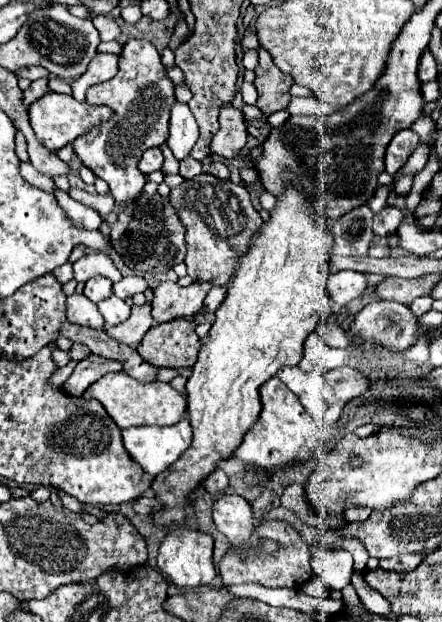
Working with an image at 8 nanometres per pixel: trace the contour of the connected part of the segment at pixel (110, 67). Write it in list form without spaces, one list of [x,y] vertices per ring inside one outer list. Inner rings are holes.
[[[96,54],[92,64],[88,64],[88,70],[72,82],[72,96],[76,96],[76,100],[84,100],[84,94],[90,86],[114,78],[118,72],[118,60],[120,54]]]

